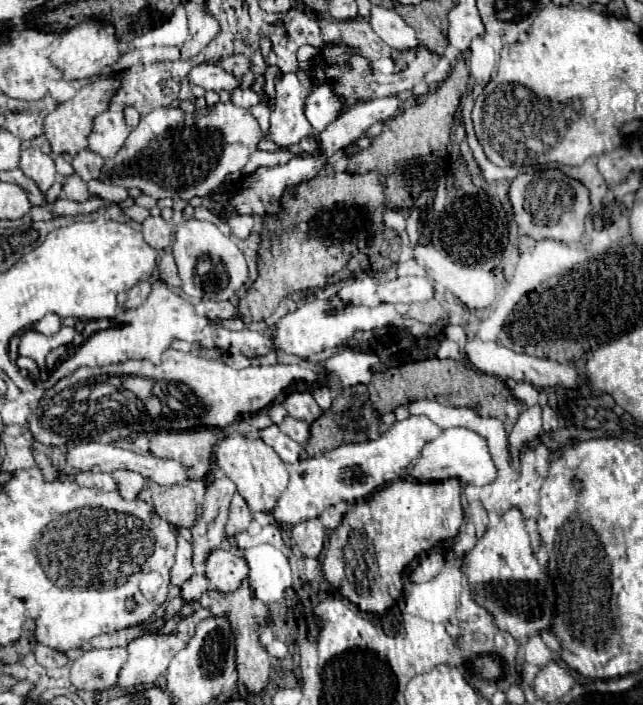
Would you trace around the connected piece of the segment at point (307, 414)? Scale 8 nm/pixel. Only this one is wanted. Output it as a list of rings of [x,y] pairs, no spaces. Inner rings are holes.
[[[293,392],[285,398],[283,406],[287,408],[289,416],[293,416],[297,420],[303,420],[307,424],[313,424],[323,414],[323,410],[313,400],[311,392]]]

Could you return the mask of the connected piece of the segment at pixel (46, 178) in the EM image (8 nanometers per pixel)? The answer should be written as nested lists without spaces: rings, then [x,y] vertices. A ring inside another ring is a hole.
[[[31,144],[29,148],[25,148],[21,152],[21,164],[19,164],[19,168],[23,170],[25,176],[33,178],[43,192],[47,192],[53,186],[53,182],[55,182],[57,170],[55,170],[53,158],[47,156],[47,154],[43,154],[37,144]]]

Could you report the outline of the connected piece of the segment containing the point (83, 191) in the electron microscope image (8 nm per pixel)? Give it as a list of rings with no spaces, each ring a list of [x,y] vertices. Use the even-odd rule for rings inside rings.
[[[77,174],[65,178],[63,184],[63,196],[75,202],[85,202],[89,198],[89,190],[87,190],[87,182],[83,182]]]

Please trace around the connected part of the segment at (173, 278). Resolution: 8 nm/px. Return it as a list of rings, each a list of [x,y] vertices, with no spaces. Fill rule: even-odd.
[[[165,252],[161,256],[161,262],[159,262],[159,278],[165,280],[165,284],[169,284],[173,288],[179,288],[181,286],[181,278],[179,278],[179,272],[177,272],[177,264],[175,264],[171,252]]]

